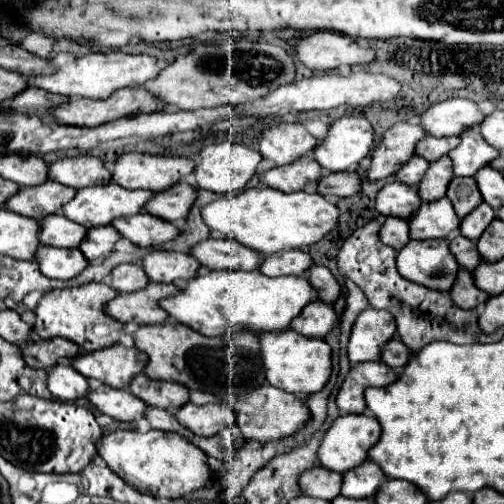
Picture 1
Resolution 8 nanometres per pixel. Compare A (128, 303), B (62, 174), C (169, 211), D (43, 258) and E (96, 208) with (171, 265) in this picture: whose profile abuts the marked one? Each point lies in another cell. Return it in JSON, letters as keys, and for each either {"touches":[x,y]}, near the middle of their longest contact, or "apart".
{"A":{"touches":[164,282]},"B":"apart","C":"apart","D":"apart","E":"apart"}

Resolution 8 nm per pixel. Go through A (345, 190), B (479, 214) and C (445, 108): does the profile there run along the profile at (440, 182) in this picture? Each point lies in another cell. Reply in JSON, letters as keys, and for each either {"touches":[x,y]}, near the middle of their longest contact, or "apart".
{"A":"apart","B":"apart","C":"apart"}

